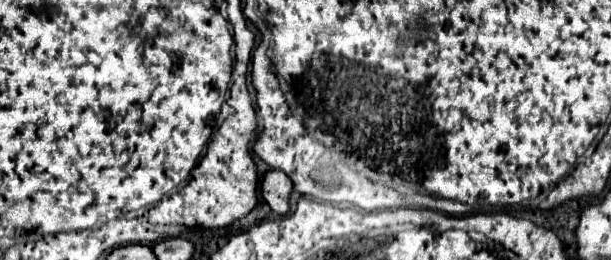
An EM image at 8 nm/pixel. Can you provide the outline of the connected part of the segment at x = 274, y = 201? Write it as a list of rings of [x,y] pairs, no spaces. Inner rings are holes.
[[[270,169],[270,171],[264,173],[264,177],[262,177],[262,197],[274,213],[286,215],[290,193],[292,193],[290,179],[286,179],[286,175],[282,171]]]

